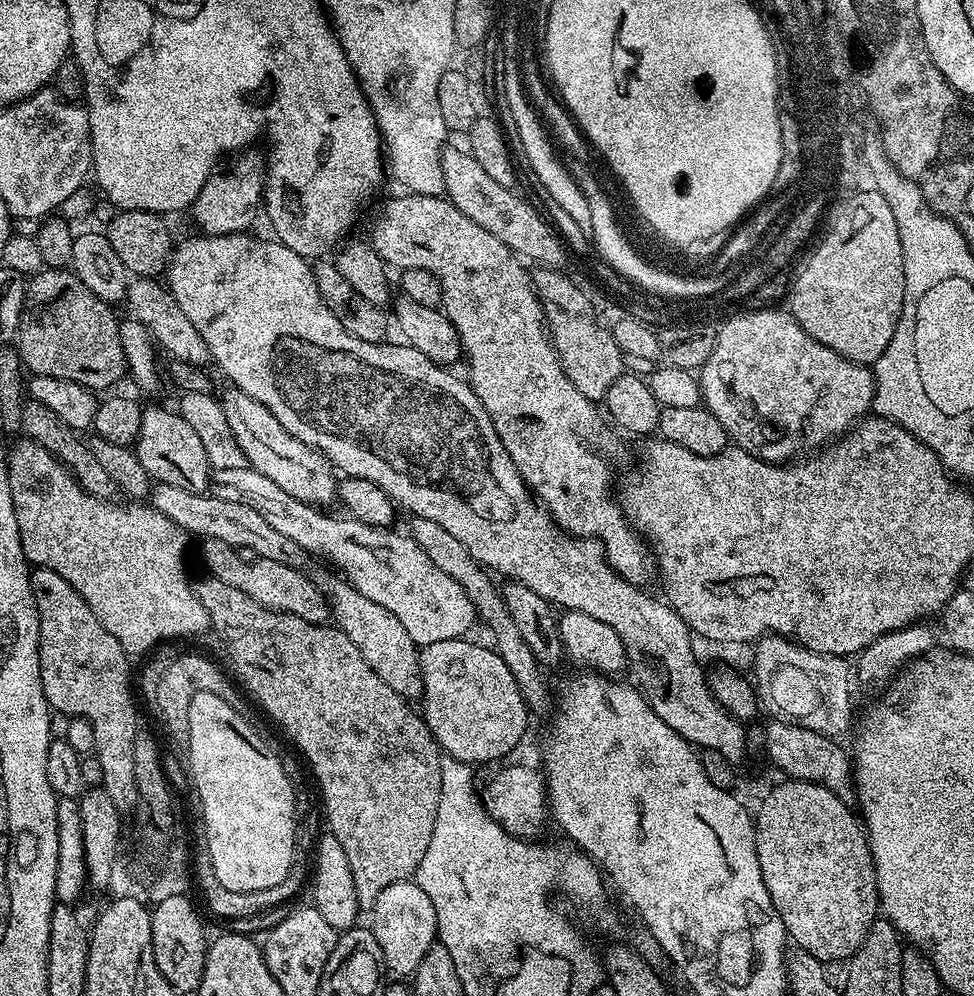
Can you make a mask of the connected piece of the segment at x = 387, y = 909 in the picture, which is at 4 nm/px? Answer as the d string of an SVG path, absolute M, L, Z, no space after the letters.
M415 879L394 882L394 886L386 886L382 894L370 906L372 921L370 927L374 938L378 938L378 946L382 946L384 955L383 967L393 972L393 977L408 978L415 972L418 962L426 958L426 950L437 943L436 915L434 902L430 902L426 890L416 884Z

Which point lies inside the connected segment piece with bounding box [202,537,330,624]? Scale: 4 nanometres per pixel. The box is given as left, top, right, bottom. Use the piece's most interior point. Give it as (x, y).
(279, 588)

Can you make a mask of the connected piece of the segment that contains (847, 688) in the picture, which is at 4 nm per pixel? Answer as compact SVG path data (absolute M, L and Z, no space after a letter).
M769 634L767 636L761 636L759 640L755 641L754 648L756 648L756 653L752 656L752 672L756 675L756 680L754 679L754 691L756 693L756 698L761 709L764 708L769 713L767 714L773 720L782 720L785 724L796 724L800 728L805 728L806 730L814 730L818 734L823 736L831 736L833 738L840 738L840 735L849 728L853 723L852 720L852 680L854 684L854 676L848 673L849 661L843 656L831 656L830 654L822 654L821 652L812 652L809 648L802 647L801 644L796 643L795 640L789 640L787 636L782 636L779 634Z

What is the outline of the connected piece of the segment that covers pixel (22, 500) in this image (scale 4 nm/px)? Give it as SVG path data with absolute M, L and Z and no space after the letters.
M27 438L16 441L12 452L7 453L8 481L14 498L14 514L18 518L18 534L29 565L62 574L62 578L82 594L86 606L94 610L94 618L118 638L129 657L136 658L139 652L148 652L155 644L175 636L209 631L206 606L202 606L196 596L193 581L188 581L188 572L184 569L184 555L190 541L187 532L147 503L128 502L123 508L112 500L99 500L90 495L45 448L38 446L38 442Z

